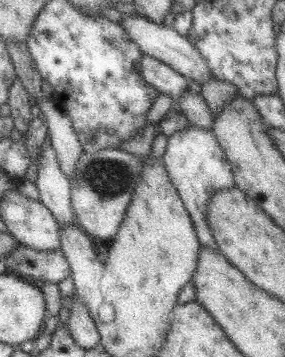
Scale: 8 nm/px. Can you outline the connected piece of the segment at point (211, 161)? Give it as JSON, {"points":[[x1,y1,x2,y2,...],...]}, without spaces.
{"points":[[187,122,183,129,175,131,168,137,161,162,167,171,170,183,186,208,186,213,192,220,198,243,206,245,210,250,217,250,211,229,207,226,206,206,215,191,230,189,235,183,230,164,212,130,200,129]]}

